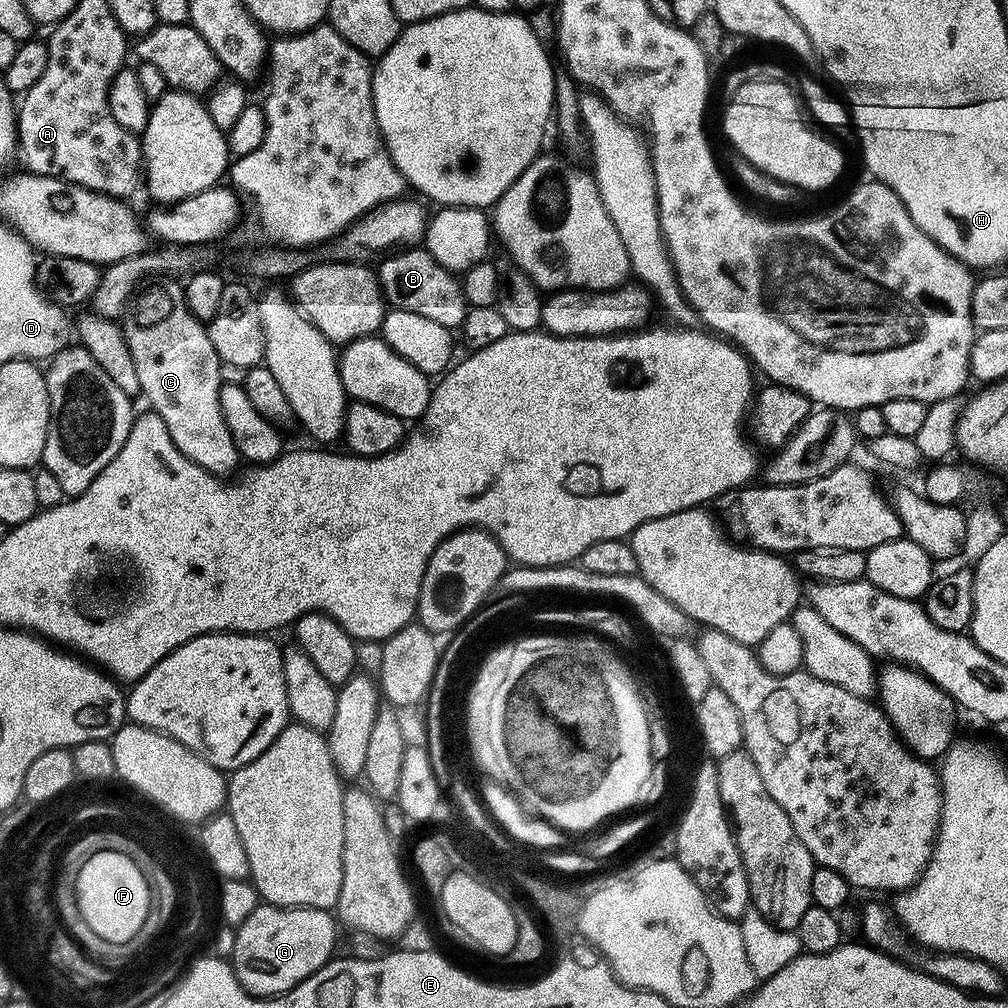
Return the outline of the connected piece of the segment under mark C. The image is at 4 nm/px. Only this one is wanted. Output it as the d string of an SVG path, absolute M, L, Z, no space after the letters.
M168 278L164 282L161 288L148 288L144 293L141 291L131 301L132 320L125 319L122 324L126 346L130 348L130 358L134 358L134 370L138 370L138 382L143 399L148 399L152 403L149 404L151 411L158 413L162 422L166 422L166 430L174 446L178 446L178 450L182 450L186 458L202 466L205 472L224 478L227 477L227 472L234 471L242 464L242 457L226 426L226 418L220 405L221 362L214 345L210 343L210 334L205 321L198 319L186 306L181 281Z

